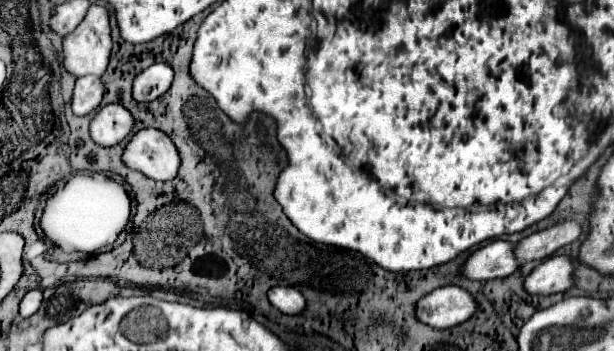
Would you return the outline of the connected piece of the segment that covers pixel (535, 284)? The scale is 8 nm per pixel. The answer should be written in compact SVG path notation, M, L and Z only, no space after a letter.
M552 256L532 270L524 280L528 294L554 294L566 292L574 286L574 260L570 256Z

